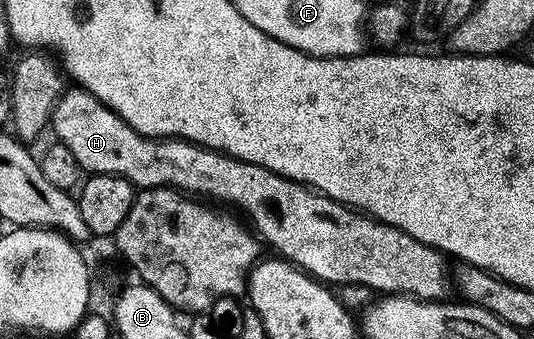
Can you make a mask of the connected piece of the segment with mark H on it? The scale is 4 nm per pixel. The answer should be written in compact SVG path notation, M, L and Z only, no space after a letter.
M66 89L53 109L51 134L52 130L86 175L123 176L135 188L146 190L168 186L186 196L232 208L247 219L256 237L273 249L270 251L326 284L366 285L373 292L382 290L385 296L408 296L423 302L450 297L451 270L446 255L435 247L259 164L196 146L184 138L145 138L91 92Z

